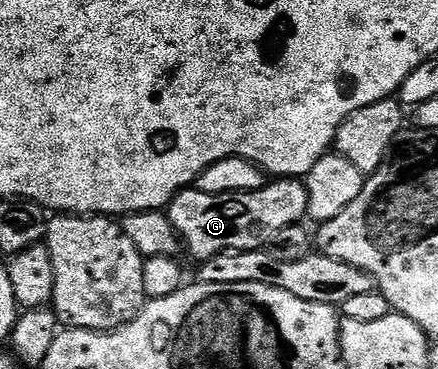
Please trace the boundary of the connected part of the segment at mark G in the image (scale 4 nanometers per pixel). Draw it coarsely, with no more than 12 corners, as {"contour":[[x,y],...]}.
{"contour":[[305,181],[251,192],[197,186],[170,199],[185,251],[201,262],[263,249],[307,217]]}

